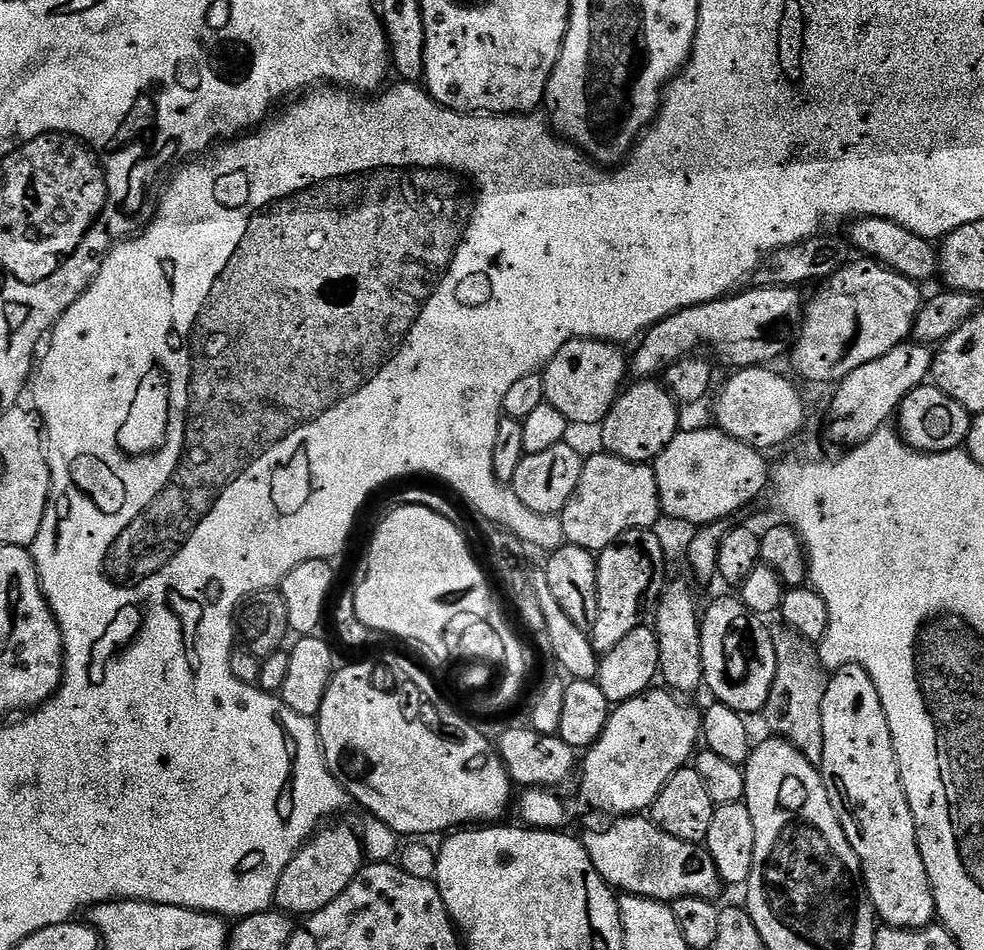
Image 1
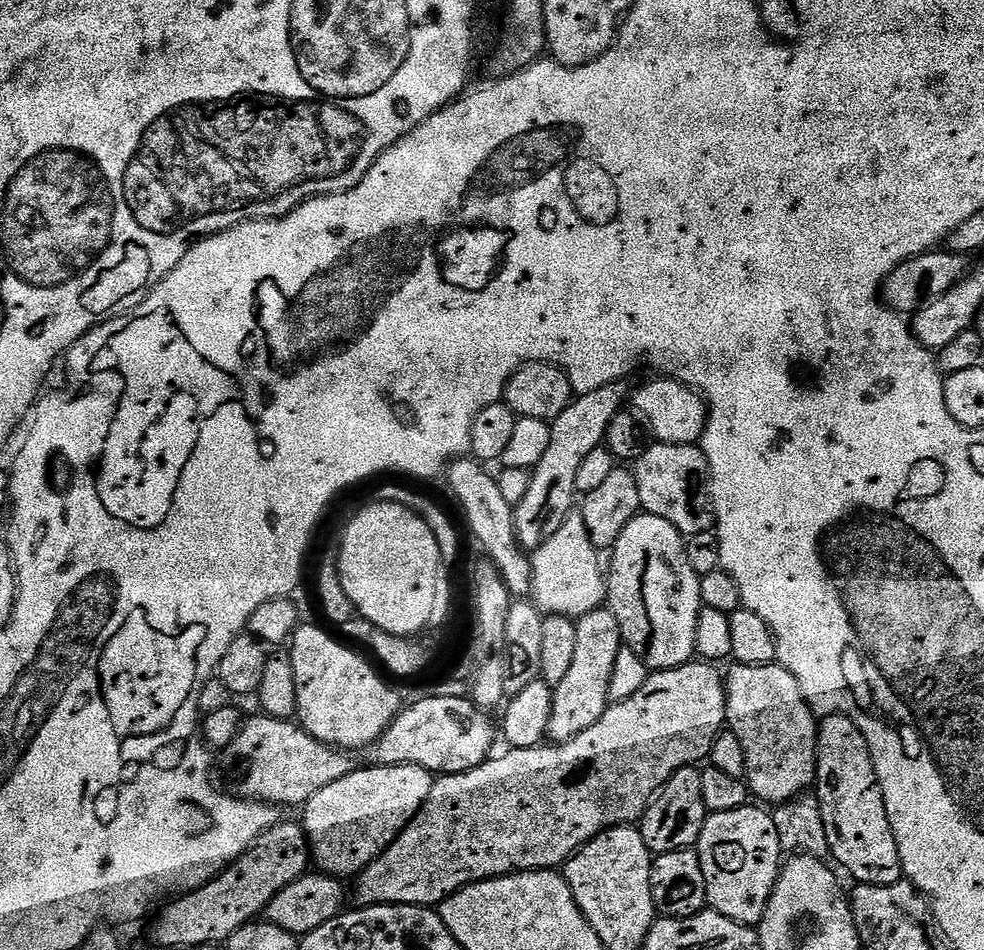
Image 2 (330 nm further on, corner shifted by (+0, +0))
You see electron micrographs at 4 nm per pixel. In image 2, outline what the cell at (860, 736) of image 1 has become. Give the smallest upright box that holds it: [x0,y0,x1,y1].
[814,716,904,886]

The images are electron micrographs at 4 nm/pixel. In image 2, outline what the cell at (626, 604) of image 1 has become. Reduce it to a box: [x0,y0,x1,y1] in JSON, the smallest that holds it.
[547,606,622,744]

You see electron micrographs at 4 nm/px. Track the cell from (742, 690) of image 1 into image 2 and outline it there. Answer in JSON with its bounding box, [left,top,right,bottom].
[724,662,818,806]

